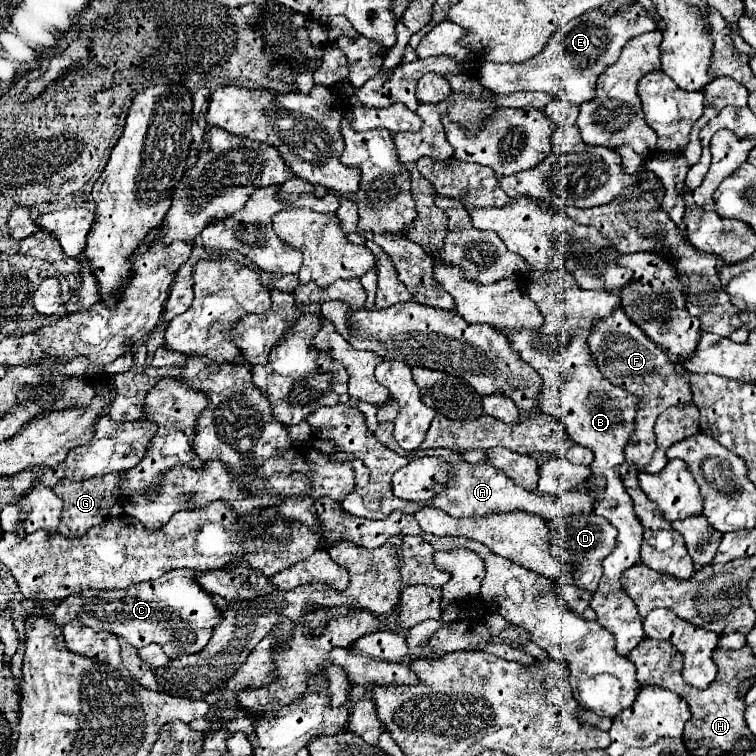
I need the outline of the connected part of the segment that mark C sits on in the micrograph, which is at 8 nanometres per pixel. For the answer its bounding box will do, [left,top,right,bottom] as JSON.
[51,569,221,659]

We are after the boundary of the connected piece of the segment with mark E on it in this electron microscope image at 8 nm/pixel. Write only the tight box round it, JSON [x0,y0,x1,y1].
[479,1,657,105]

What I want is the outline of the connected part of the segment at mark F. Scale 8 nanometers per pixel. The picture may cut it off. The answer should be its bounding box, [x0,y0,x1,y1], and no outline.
[589,309,691,469]

